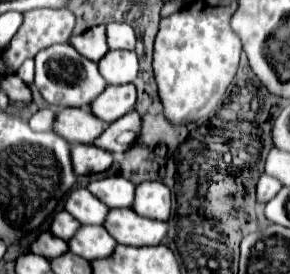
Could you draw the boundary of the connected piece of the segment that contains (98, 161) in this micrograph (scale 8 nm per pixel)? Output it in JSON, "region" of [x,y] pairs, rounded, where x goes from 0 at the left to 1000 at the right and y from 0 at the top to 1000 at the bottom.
{"region":[[[259,526],[245,533],[245,591],[252,591],[252,628],[266,642],[334,635],[334,628],[362,628],[390,599],[390,562],[334,533]]]}

